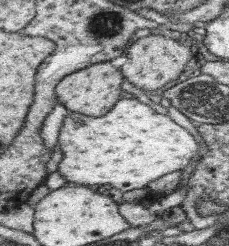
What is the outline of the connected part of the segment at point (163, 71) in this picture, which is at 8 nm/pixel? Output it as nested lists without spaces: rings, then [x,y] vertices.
[[[152,31],[151,34],[138,38],[127,48],[124,60],[119,70],[126,82],[140,88],[147,94],[152,90],[162,88],[170,80],[174,80],[184,65],[193,56],[191,49],[178,40],[164,37],[159,31]]]

